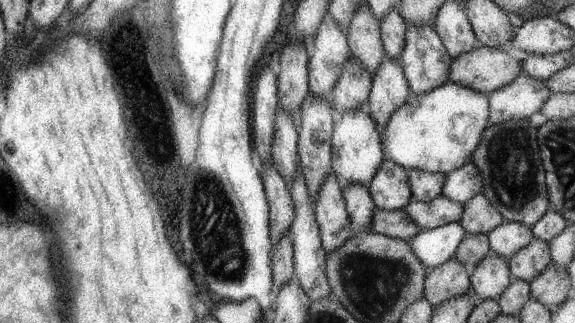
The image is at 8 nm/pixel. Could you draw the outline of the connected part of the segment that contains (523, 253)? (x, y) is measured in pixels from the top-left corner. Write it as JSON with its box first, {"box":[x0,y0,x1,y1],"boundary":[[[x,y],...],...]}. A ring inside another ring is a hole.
{"box":[507,238,551,283],"boundary":[[[535,238],[531,244],[520,248],[515,256],[507,259],[512,279],[524,280],[530,283],[535,280],[544,268],[551,264],[551,250],[548,242]]]}

